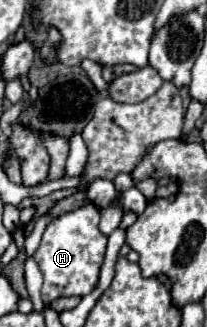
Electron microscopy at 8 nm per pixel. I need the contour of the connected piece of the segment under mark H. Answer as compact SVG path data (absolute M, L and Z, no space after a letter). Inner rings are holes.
M87 203L71 213L65 213L53 219L41 239L41 245L35 253L35 261L43 273L43 303L49 305L57 297L89 295L99 279L99 269L105 259L107 237L99 231L99 209L93 203Z

